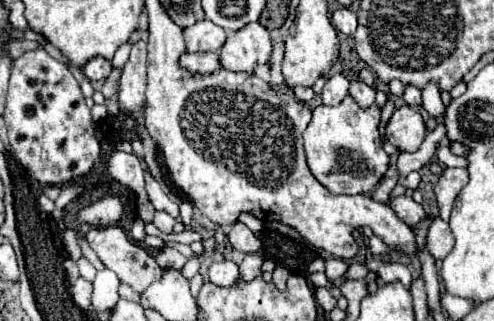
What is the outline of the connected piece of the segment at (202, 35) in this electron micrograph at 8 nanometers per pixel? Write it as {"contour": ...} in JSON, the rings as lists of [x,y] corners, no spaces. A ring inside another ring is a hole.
{"contour":[[[207,19],[197,21],[193,27],[185,29],[183,35],[185,35],[185,43],[187,43],[187,53],[219,51],[227,39],[227,33]]]}

